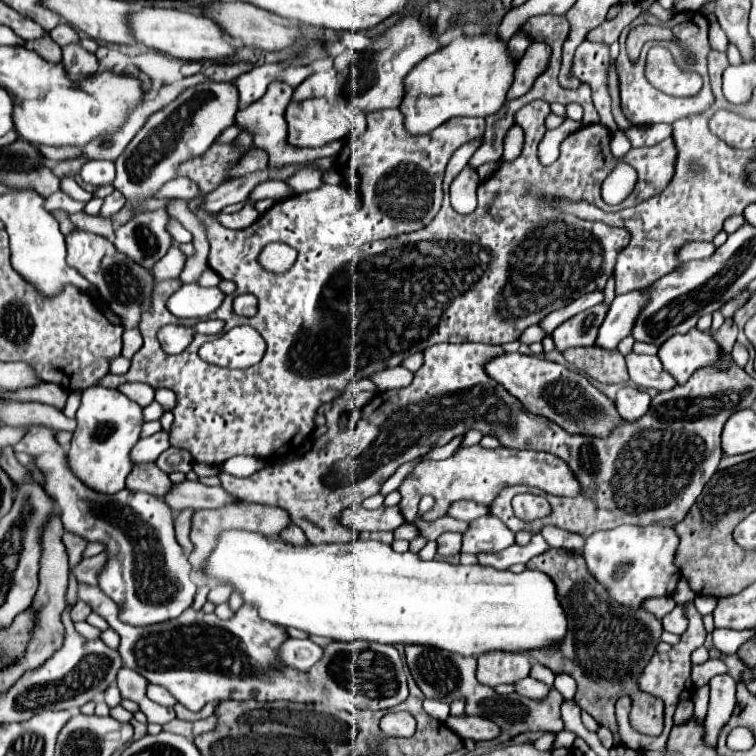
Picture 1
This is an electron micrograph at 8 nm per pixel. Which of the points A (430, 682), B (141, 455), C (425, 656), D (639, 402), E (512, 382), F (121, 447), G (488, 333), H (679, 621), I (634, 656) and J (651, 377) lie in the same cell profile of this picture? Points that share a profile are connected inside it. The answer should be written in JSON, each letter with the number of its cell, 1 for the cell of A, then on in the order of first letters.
{"A":1,"B":2,"C":1,"D":3,"E":4,"F":5,"G":6,"H":7,"I":8,"J":9}

